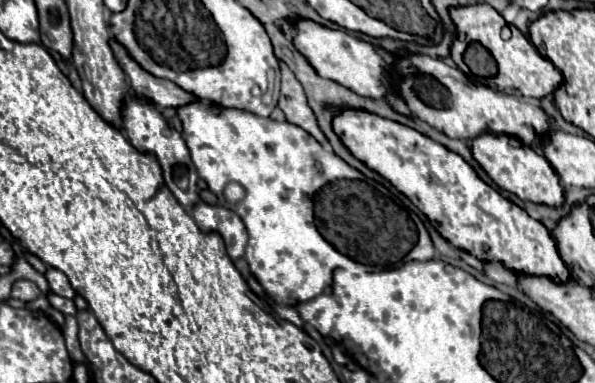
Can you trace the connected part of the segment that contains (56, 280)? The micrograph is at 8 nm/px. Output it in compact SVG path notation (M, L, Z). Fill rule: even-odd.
M47 268L47 274L45 274L49 286L51 286L51 292L57 294L57 296L63 296L63 298L69 298L73 300L75 298L75 290L71 288L67 276L61 272L61 270L55 270L55 268Z

